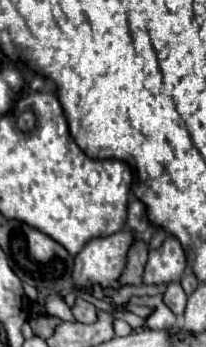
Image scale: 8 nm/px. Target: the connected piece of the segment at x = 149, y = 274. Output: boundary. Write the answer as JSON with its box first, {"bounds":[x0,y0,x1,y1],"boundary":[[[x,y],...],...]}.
{"bounds":[143,235,185,285],"boundary":[[[169,235],[161,247],[149,251],[149,261],[145,267],[143,281],[145,285],[169,283],[173,279],[179,279],[183,269],[185,269],[185,253],[181,249],[181,243]]]}

